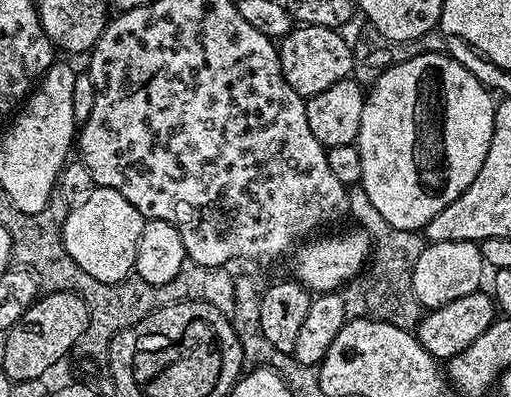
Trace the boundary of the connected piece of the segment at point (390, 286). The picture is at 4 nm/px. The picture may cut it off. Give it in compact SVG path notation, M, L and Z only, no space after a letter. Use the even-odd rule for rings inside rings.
M361 183L348 186L347 210L348 216L360 224L358 226L372 243L369 264L358 278L344 286L342 292L347 319L371 318L408 331L414 330L422 317L423 308L413 291L412 275L425 244L424 238L414 230L393 228L370 202L369 195L365 195Z

